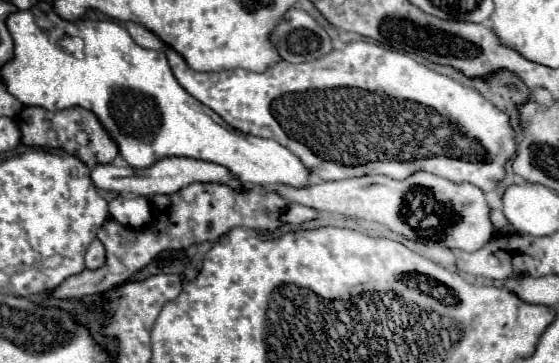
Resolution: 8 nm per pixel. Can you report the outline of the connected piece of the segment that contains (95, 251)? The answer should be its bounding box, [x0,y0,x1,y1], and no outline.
[85,240,105,270]

